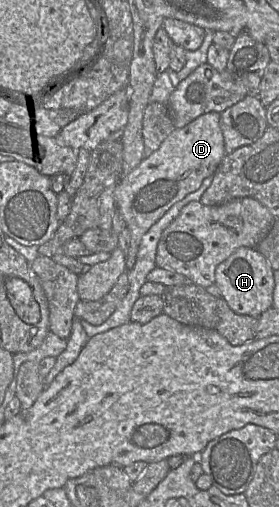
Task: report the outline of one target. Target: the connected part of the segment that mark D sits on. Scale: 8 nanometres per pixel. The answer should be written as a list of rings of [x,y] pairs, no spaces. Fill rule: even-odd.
[[[205,113],[182,128],[174,129],[150,156],[128,175],[114,190],[116,206],[130,231],[126,253],[126,271],[133,268],[143,235],[176,202],[199,189],[203,180],[212,176],[226,156],[224,137],[220,127],[220,113]]]

